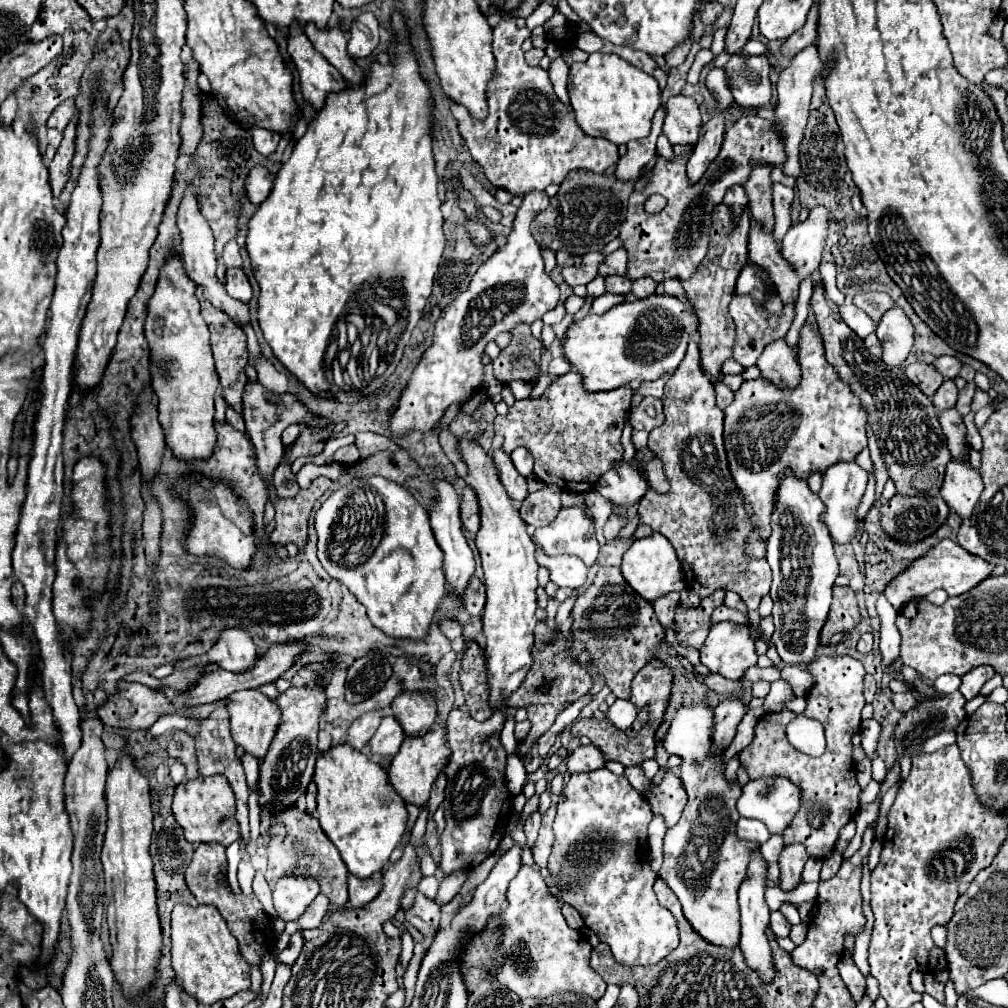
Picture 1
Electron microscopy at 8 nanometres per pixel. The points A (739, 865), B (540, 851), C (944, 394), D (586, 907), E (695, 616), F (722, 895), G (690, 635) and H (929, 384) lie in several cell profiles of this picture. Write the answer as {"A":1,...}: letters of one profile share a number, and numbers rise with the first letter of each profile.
{"A":1,"B":2,"C":3,"D":4,"E":5,"F":1,"G":5,"H":6}

